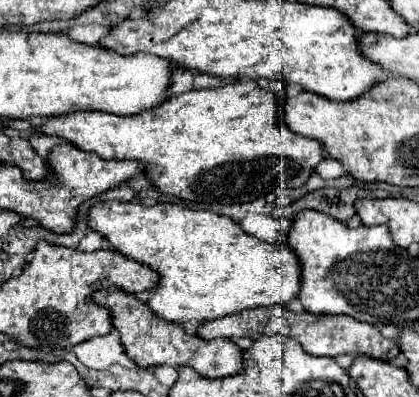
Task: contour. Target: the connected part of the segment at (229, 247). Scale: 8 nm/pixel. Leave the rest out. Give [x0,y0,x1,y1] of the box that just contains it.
[87,200,301,324]

